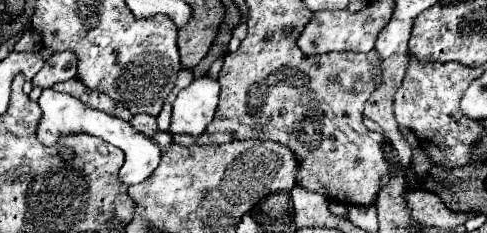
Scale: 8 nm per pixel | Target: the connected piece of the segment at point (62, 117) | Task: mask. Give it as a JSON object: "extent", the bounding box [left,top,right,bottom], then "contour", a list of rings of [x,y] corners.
{"extent":[36,88,160,185],"contour":[[[52,88],[42,90],[38,104],[43,115],[39,121],[36,136],[44,145],[54,145],[54,143],[58,143],[60,137],[70,135],[70,133],[88,133],[88,135],[100,137],[106,143],[112,143],[112,145],[120,147],[126,153],[126,161],[124,161],[124,165],[120,169],[120,179],[126,185],[136,185],[136,183],[144,181],[158,167],[160,151],[152,145],[152,141],[146,135],[138,133],[130,123],[126,123],[126,121],[122,121],[118,117],[106,115],[102,111],[88,109],[78,99],[74,99],[74,97],[70,97],[66,93],[56,92]]]}

